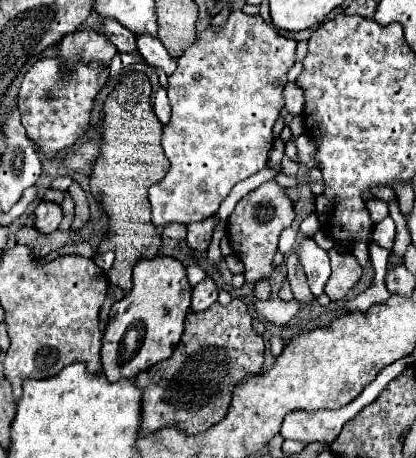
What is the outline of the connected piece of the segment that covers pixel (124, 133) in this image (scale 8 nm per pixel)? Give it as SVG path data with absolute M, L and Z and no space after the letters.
M127 72L119 78L119 82L115 84L113 92L107 96L105 104L103 104L103 152L99 162L93 166L93 174L91 174L91 192L93 196L103 202L103 208L109 216L109 236L101 242L99 246L99 254L103 252L115 252L115 262L113 262L113 270L107 272L107 278L111 284L117 284L123 290L131 290L133 286L133 266L141 260L141 258L155 258L159 254L159 246L161 246L161 236L155 230L153 222L151 222L151 208L149 208L149 186L153 186L155 182L163 180L163 176L169 170L169 160L161 148L161 122L157 120L155 112L151 110L149 104L151 98L151 84L147 76L139 76L139 72Z

